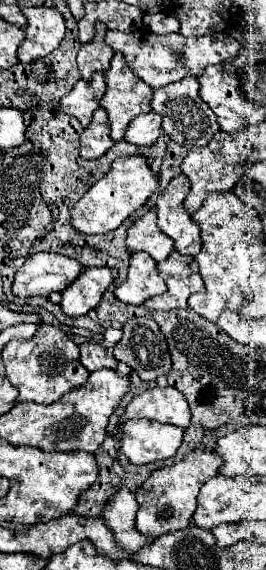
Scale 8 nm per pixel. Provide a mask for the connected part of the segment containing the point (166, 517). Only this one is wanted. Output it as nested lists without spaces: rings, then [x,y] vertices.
[[[192,450],[186,454],[180,462],[172,466],[164,466],[154,470],[148,480],[136,490],[136,500],[140,504],[140,510],[136,514],[136,526],[142,530],[142,534],[150,534],[152,538],[158,538],[166,532],[182,530],[188,526],[194,510],[196,510],[196,498],[200,492],[200,486],[218,474],[218,468],[222,466],[222,458],[214,450]]]

